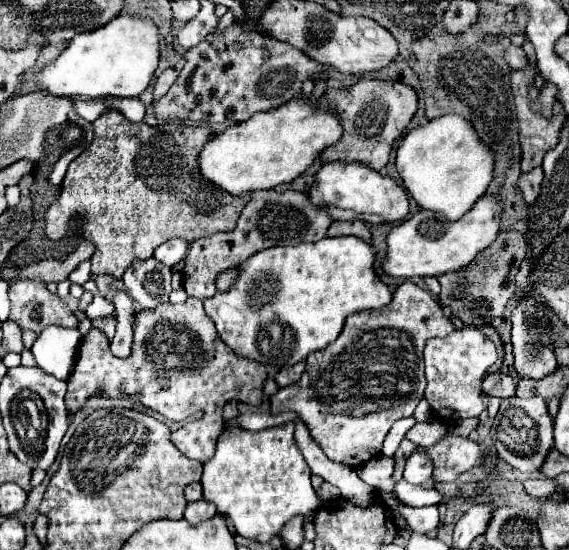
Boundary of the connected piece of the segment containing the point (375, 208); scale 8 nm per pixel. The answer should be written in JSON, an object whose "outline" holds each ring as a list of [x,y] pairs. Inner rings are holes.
{"outline":[[[332,161],[324,163],[316,173],[316,183],[310,187],[310,201],[326,209],[334,221],[360,219],[368,223],[386,223],[386,221],[402,221],[408,213],[408,195],[396,185],[390,177],[378,175],[374,169],[368,169],[362,163],[342,163]]]}

